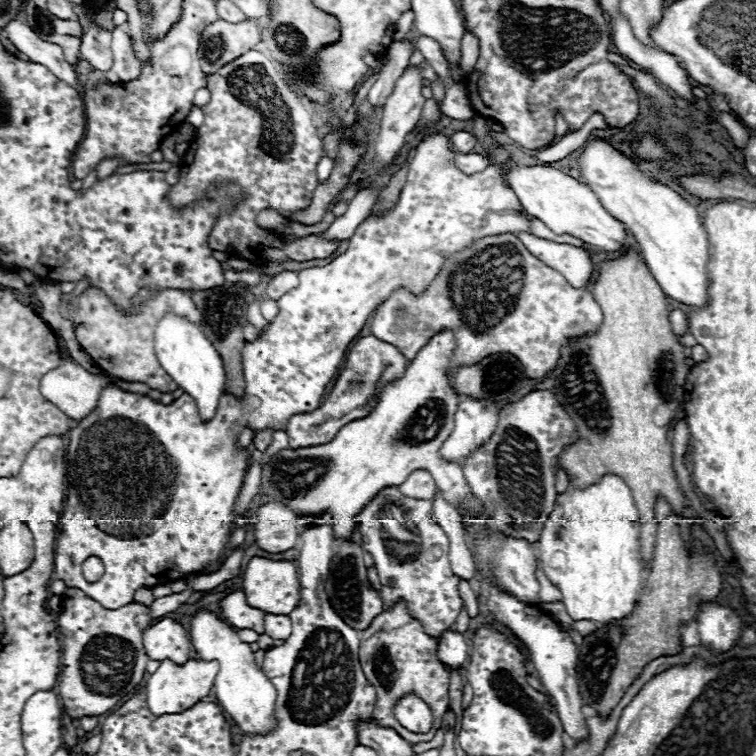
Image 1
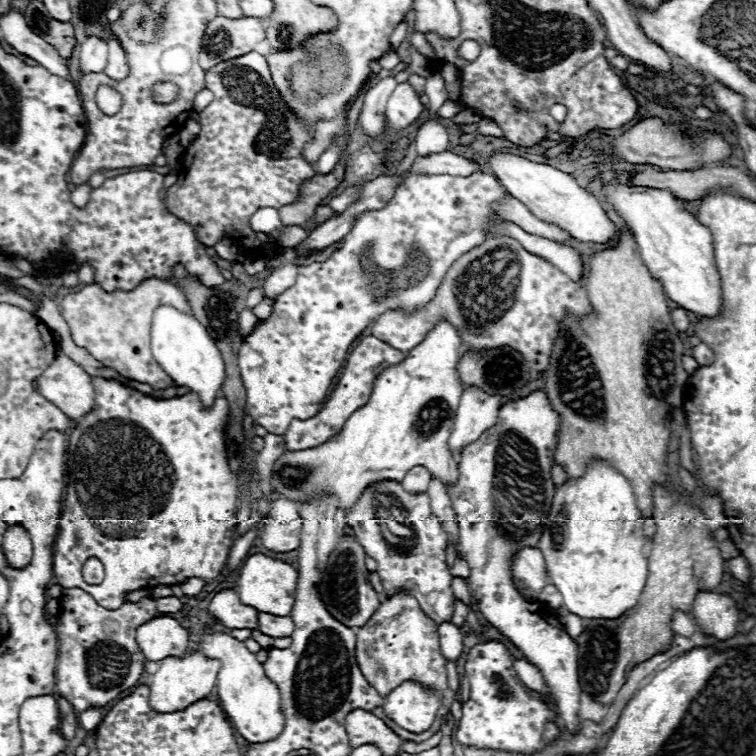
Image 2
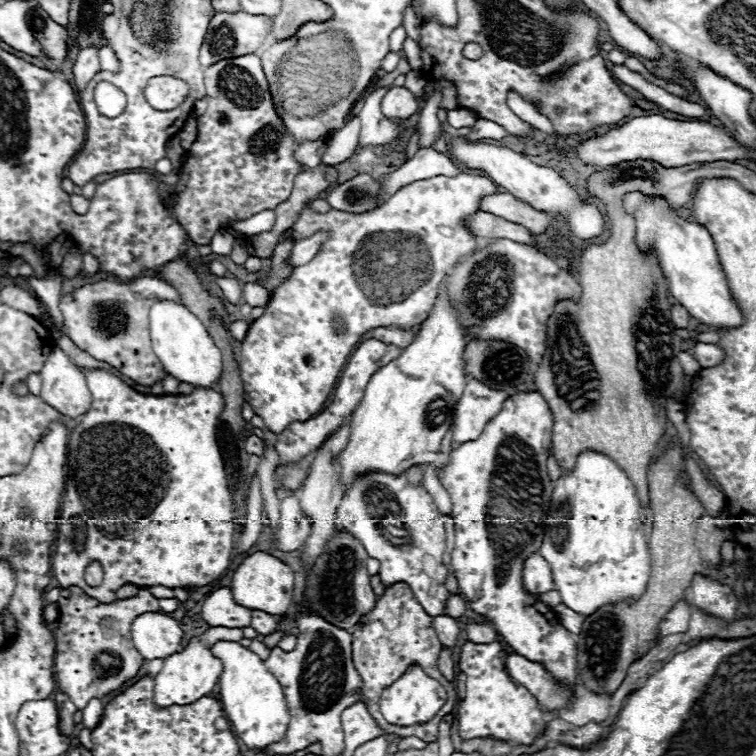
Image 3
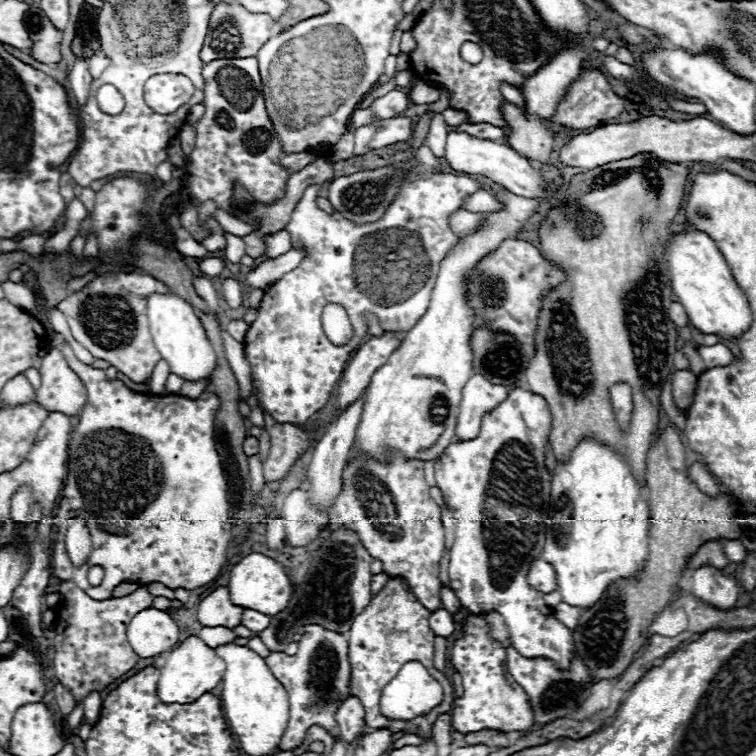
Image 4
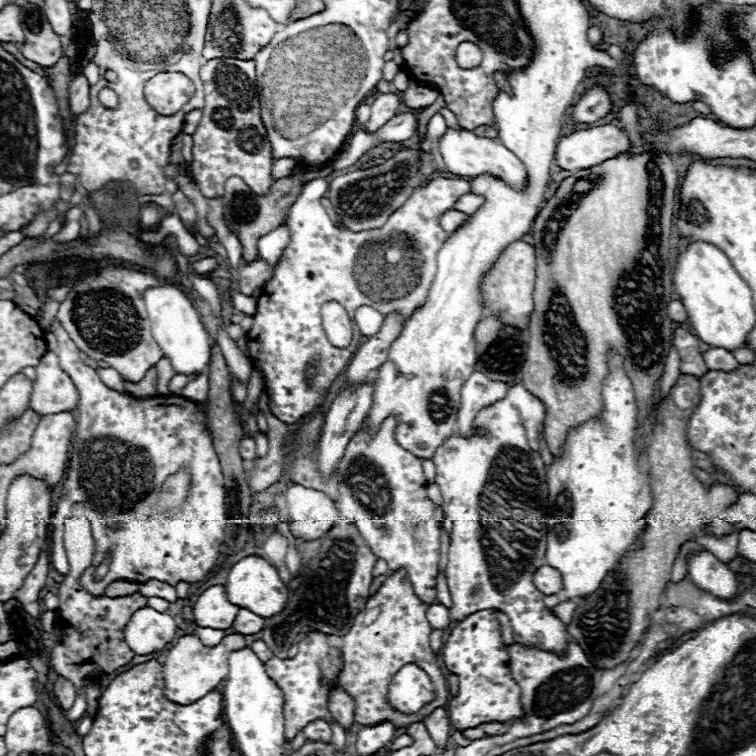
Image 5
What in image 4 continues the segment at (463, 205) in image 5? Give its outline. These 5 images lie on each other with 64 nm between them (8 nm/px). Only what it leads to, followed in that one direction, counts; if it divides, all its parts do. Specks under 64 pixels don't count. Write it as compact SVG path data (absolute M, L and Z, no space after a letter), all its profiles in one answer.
M480 190L478 194L472 194L466 202L466 210L468 212L498 212L502 210L504 204L498 202L490 192Z

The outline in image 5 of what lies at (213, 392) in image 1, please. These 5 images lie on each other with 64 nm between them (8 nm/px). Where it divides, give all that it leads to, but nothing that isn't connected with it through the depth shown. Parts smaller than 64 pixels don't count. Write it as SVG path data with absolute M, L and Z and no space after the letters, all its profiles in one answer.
M162 282L158 288L150 288L144 294L148 318L152 324L152 336L162 348L164 356L172 362L176 374L202 374L210 366L210 336L196 312L194 304L172 284Z

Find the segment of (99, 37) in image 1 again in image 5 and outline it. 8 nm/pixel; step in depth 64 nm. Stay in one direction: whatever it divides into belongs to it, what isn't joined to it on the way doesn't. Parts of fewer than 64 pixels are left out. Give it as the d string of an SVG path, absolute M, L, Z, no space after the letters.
M76 72L72 82L70 82L70 110L74 112L74 116L82 114L82 110L86 110L90 106L90 84L84 76L84 72Z

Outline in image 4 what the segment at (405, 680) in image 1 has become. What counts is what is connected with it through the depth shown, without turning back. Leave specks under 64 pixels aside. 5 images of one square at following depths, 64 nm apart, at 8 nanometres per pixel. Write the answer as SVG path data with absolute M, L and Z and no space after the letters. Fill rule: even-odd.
M392 578L372 598L370 606L366 606L366 610L362 614L358 614L358 618L354 618L354 624L348 632L348 654L350 654L352 674L354 674L354 682L350 684L350 694L360 698L362 706L366 710L366 724L370 728L390 728L392 732L416 734L420 738L430 740L432 738L432 726L434 726L436 718L440 714L452 710L454 688L452 688L452 682L442 672L438 672L434 668L434 636L436 634L432 632L432 628L428 624L428 616L430 616L430 612L416 600L410 586L402 578ZM412 660L422 662L426 666L426 670L442 684L446 698L442 702L442 706L436 706L432 710L432 714L428 714L426 718L414 718L410 722L386 720L380 714L380 708L378 708L382 688L398 674L398 670L406 662L412 662Z

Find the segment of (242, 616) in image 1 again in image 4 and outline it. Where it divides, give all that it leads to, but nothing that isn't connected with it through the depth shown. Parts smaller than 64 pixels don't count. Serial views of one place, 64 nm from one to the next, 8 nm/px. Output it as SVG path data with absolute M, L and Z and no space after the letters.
M220 586L212 594L208 594L198 606L198 622L202 626L226 626L236 628L242 622L244 608L232 604L228 588Z

